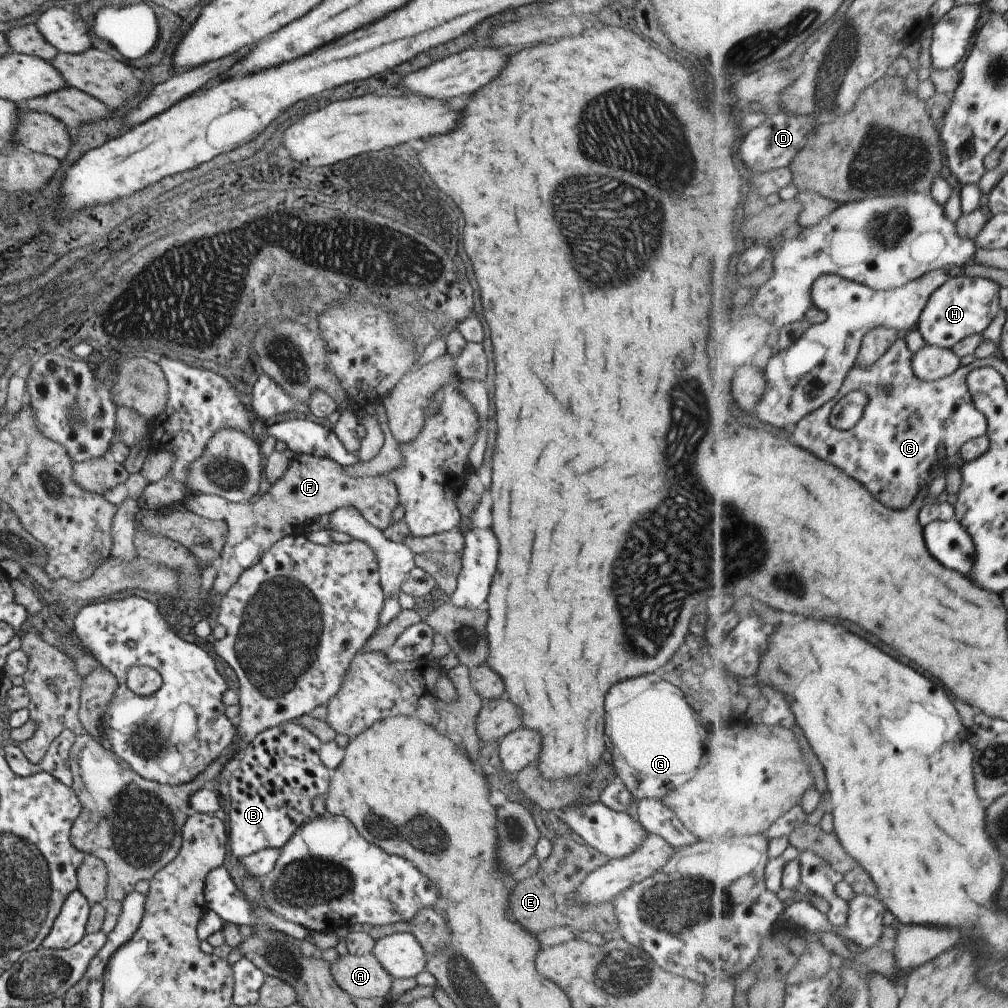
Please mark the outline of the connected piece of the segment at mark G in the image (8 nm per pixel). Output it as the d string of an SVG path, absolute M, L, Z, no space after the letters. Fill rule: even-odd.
M652 673L650 676L638 676L624 682L614 684L610 692L606 694L606 734L612 742L612 758L616 775L626 789L640 800L644 797L649 799L661 799L666 793L682 786L690 780L695 770L704 761L705 752L708 750L708 724L702 722L702 728L696 718L697 708L690 708L686 702L685 694L680 688L672 686L663 679L662 673Z

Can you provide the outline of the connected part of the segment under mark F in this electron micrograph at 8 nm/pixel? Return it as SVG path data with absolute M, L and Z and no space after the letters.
M307 454L293 456L286 472L254 504L233 503L218 495L196 493L188 495L185 507L194 514L212 520L224 520L228 534L218 558L217 576L211 596L223 596L234 586L247 568L258 564L264 553L281 538L294 534L294 528L306 520L317 520L320 515L331 514L338 507L354 505L361 515L381 531L394 522L392 510L398 506L395 484L387 476L346 476L342 466L328 457Z

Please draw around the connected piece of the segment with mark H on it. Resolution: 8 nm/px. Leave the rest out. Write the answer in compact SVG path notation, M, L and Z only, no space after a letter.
M960 275L952 277L932 295L919 320L918 328L927 344L954 349L965 338L984 334L1001 310L1000 284L996 280Z

